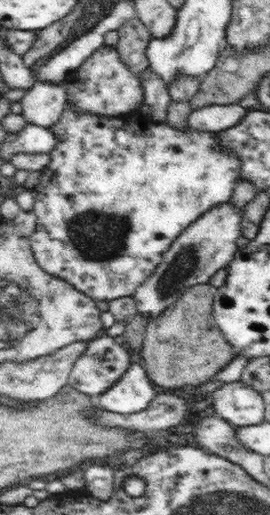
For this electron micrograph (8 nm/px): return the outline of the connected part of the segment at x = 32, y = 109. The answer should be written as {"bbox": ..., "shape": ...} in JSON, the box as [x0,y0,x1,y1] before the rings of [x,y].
{"bbox":[19,81,68,128],"shape":[[[36,81],[19,101],[26,123],[50,128],[58,122],[67,103],[67,84],[68,81],[56,85]]]}

